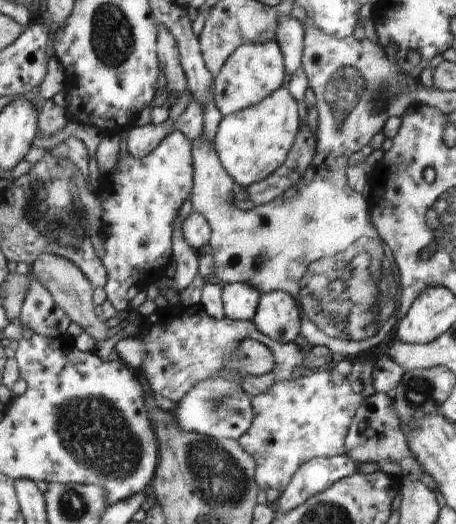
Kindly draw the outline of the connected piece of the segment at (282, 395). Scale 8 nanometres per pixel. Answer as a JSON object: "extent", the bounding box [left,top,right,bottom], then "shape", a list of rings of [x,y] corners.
{"extent":[238,362,376,493],"shape":[[[355,362],[350,376],[340,385],[330,380],[331,367],[301,375],[296,379],[276,382],[270,390],[258,394],[252,401],[255,419],[238,443],[258,464],[256,483],[260,489],[276,489],[282,493],[291,479],[312,458],[341,456],[344,440],[356,410],[367,397],[376,393],[374,367],[370,362]]]}

